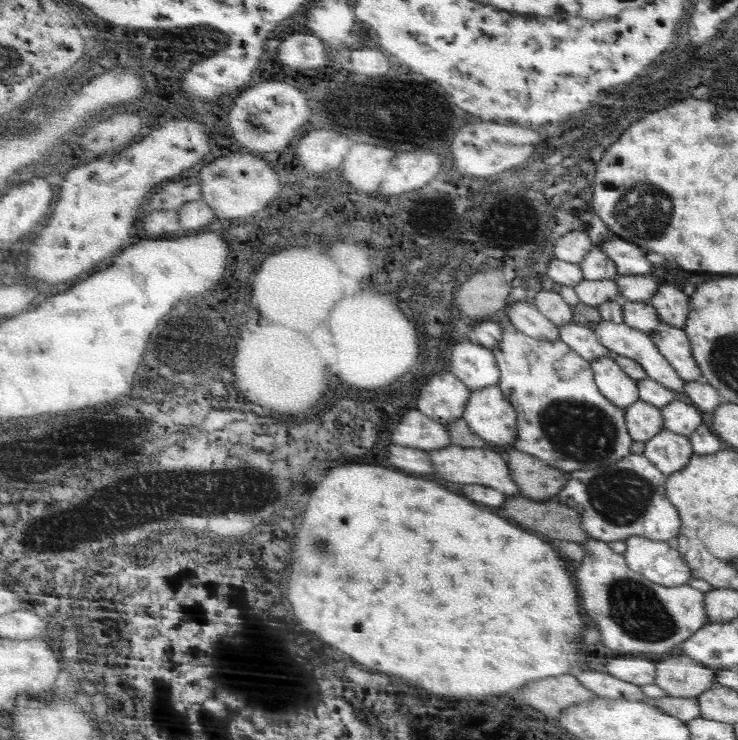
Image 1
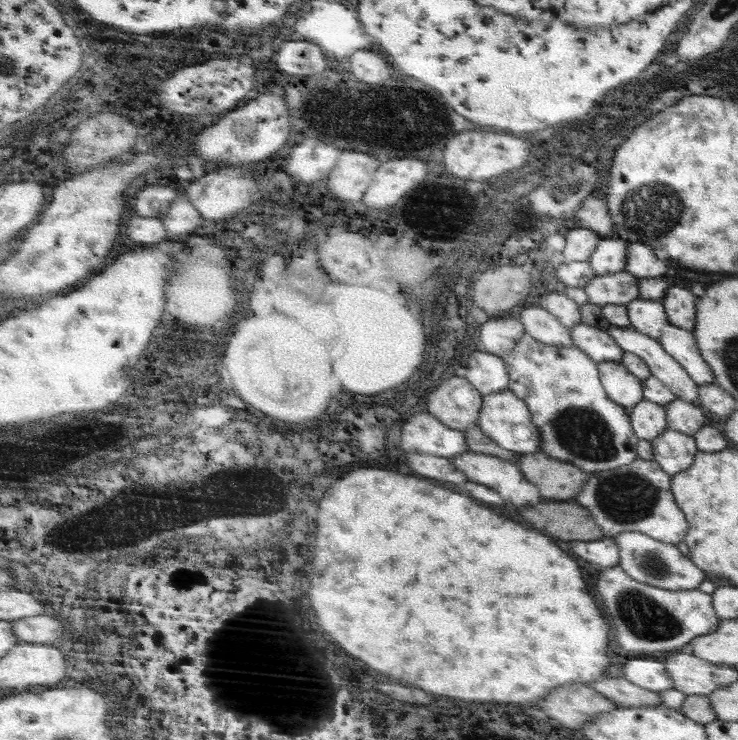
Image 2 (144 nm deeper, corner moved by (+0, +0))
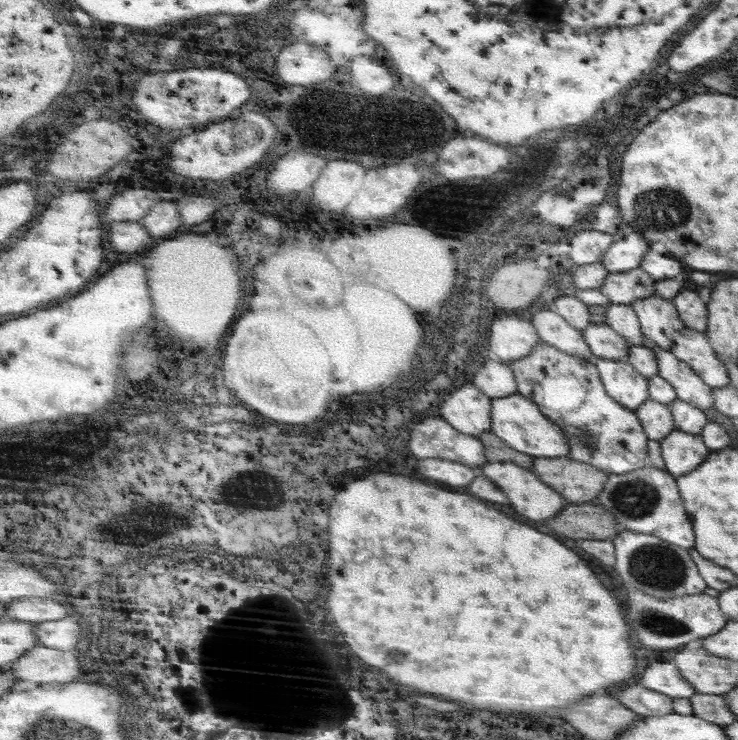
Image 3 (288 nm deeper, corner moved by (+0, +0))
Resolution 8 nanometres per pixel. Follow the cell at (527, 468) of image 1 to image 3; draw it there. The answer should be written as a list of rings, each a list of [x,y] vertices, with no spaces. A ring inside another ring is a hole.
[[[533,458],[535,466],[531,468],[551,490],[555,490],[567,504],[593,504],[593,500],[603,492],[607,474],[593,468],[591,464],[581,464],[569,458]]]

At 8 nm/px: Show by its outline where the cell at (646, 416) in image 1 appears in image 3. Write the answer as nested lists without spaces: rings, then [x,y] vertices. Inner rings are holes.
[[[645,400],[633,414],[635,414],[637,422],[641,424],[647,440],[659,442],[675,428],[671,414],[669,414],[669,408],[659,402]]]

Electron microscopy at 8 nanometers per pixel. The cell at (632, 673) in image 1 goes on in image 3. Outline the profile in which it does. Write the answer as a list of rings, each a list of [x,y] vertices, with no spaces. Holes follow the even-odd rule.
[[[651,662],[643,668],[643,672],[637,676],[637,684],[641,684],[647,690],[659,692],[669,698],[691,698],[693,686],[685,682],[681,674],[677,674],[677,668],[669,662]]]

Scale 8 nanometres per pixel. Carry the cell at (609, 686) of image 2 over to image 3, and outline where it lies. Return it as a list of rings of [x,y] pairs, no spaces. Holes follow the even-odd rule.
[[[627,684],[619,688],[613,698],[617,698],[625,708],[629,708],[633,714],[643,714],[643,716],[665,716],[671,710],[671,700],[669,696],[663,696],[659,692],[647,690],[641,684]]]

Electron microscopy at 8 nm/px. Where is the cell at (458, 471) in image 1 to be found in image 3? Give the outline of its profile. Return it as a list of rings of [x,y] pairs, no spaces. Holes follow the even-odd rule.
[[[485,462],[485,464],[477,466],[475,470],[477,470],[479,474],[485,474],[491,482],[495,482],[495,484],[507,494],[511,506],[513,506],[519,514],[523,514],[523,516],[527,516],[527,518],[531,518],[531,520],[547,520],[547,518],[555,516],[555,514],[563,508],[563,498],[561,498],[555,490],[551,490],[551,488],[549,488],[533,470],[529,470],[529,468],[523,468],[523,466],[519,466],[519,464],[509,464],[509,462]]]

